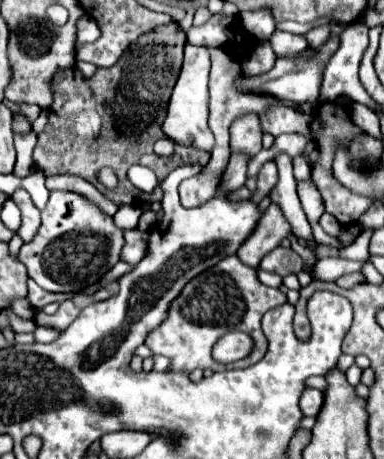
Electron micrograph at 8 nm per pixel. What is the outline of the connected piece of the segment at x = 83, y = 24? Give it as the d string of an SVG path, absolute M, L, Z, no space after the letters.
M81 16L77 22L77 46L93 42L97 36L99 36L99 28L95 20L91 20L89 16Z

